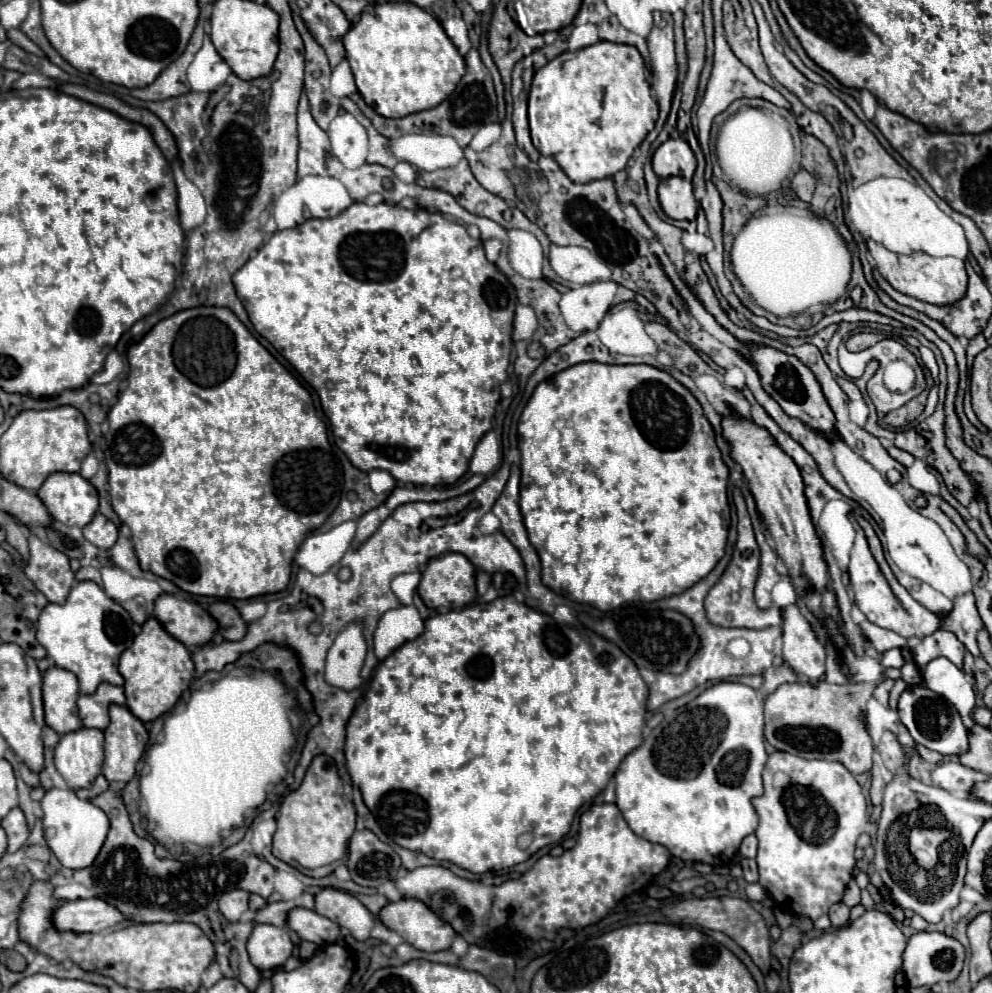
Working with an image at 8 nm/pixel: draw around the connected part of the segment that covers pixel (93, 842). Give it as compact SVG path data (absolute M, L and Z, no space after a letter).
M49 789L41 801L43 809L43 831L47 845L59 859L59 863L67 869L85 869L93 865L97 859L105 835L109 833L109 817L105 811L95 807L91 801L83 801L71 789Z

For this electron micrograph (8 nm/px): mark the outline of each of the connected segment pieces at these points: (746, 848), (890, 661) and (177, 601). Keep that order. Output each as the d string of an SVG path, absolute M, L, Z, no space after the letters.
M747 835L741 843L741 849L739 849L739 855L747 857L747 859L753 859L757 855L757 837L755 835Z
M889 649L885 655L883 655L883 665L885 667L897 667L901 669L905 665L905 657L901 655L899 649Z
M167 593L155 599L153 617L171 637L181 641L189 649L209 643L213 633L217 631L217 621L197 603Z

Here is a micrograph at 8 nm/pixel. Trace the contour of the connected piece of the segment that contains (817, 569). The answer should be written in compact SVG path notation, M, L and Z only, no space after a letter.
M731 411L729 415L723 415L721 427L723 427L725 441L731 445L731 457L743 467L743 473L749 481L749 489L755 497L757 509L763 515L763 519L769 523L771 537L775 541L775 551L789 567L789 573L799 597L819 621L825 623L827 615L831 615L841 625L835 595L827 585L827 563L823 559L821 541L811 523L807 499L803 495L805 485L803 485L799 467L777 445L777 441L769 435L765 427L755 425L753 421L741 417L739 413Z

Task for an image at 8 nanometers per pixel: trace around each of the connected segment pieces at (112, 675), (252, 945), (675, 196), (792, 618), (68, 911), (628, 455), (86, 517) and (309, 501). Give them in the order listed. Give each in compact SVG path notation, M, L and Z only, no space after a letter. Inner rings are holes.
M79 581L63 605L49 603L37 629L37 641L47 649L47 655L57 667L63 667L77 675L81 693L93 693L101 683L123 685L123 677L117 671L119 655L131 645L133 621L129 613L93 581Z
M255 925L247 941L247 951L251 963L263 971L263 969L281 967L291 957L293 943L285 927Z
M681 177L661 179L659 183L659 203L667 217L693 221L697 215L697 199L693 197L691 181Z
M791 605L783 611L783 659L797 675L805 677L805 683L809 685L817 685L825 675L825 647L797 605Z
M75 899L63 903L53 913L53 923L61 931L97 933L125 923L125 915L105 899Z
M579 363L547 381L541 381L529 403L525 405L518 423L519 451L521 451L521 515L533 547L537 549L543 571L541 581L545 587L577 603L587 603L599 611L611 611L623 603L651 603L693 587L701 581L717 561L725 555L725 543L729 533L729 501L727 501L727 477L729 469L721 459L715 443L715 433L705 419L701 405L679 381L669 373L651 365L603 365L603 363Z
M53 473L37 491L49 515L63 525L85 527L99 507L95 487L79 473Z
M213 307L213 317L199 317L199 315L197 315L197 311L195 311L195 313L193 313L193 311L181 311L181 313L175 313L175 315L171 315L171 317L167 317L167 319L163 319L163 321L159 321L159 323L157 323L157 325L155 325L155 327L153 327L153 329L151 329L151 331L149 331L149 333L147 333L147 335L145 335L145 337L143 337L143 339L141 339L141 341L139 341L139 343L137 343L137 345L133 345L133 347L131 347L131 349L129 349L129 353L127 353L127 359L129 359L129 365L131 365L131 373L129 373L129 379L127 379L127 389L125 389L125 391L123 391L123 393L121 393L121 395L119 395L119 399L117 399L117 403L115 403L115 405L113 405L113 407L111 407L111 411L109 411L109 431L107 431L107 433L105 433L105 441L107 441L107 445L111 445L111 447L107 447L107 461L105 461L105 463L107 463L107 467L109 467L109 487L111 487L111 489L109 489L109 495L111 495L111 505L113 505L113 511L115 511L115 513L117 513L117 517L119 517L119 519L121 519L121 523L125 523L125 525L127 525L127 527L129 527L129 529L131 529L131 539L133 539L133 547L135 547L135 553L137 553L137 557L139 557L139 563L141 563L141 569L143 569L143 571L151 571L151 573L155 573L155 575L157 575L157 577L163 577L163 579L167 579L167 581L171 581L171 583L175 583L175 585L177 585L177 587L179 587L179 589L183 589L183 591L187 591L187 593L193 593L193 595L209 595L209 597L225 597L225 599L251 599L251 597L259 597L259 595L267 595L267 593L279 593L279 591L283 591L283 589L285 589L285 587L287 587L287 585L289 585L289 577L291 577L291 563L293 563L293 555L295 555L295 553L297 553L297 547L299 547L299 545L301 545L301 541L303 541L303 539L305 539L305 535L307 535L307 533L311 533L311 531L315 531L315 529L317 529L317 527L321 527L321 525L323 525L323 523L325 523L325 519L327 519L327 517L329 517L329 515L331 515L331 513L333 513L333 509L335 509L335 507L337 507L337 503L339 503L339 483L337 483L337 479L335 479L335 469L333 469L333 455L331 455L331 445L329 445L329 439L327 439L327 427L325 427L325 423L323 423L323 421L321 421L321 419L319 419L319 417L317 417L317 413L315 413L315 407L313 407L313 399L311 399L311 395L309 395L309 391L307 391L307 389L305 389L305 387L303 387L303 385L301 385L301 383L299 383L299 381L297 381L297 377L295 377L295 375L293 375L293 373L291 373L291 371L287 371L287 369L285 369L285 367L283 367L283 365L281 365L281 363L279 363L279 361L277 361L277 359L275 359L275 357L273 357L273 355L271 355L271 353L269 353L269 351L267 351L267 349L265 349L265 347L263 347L263 345L261 345L261 343L259 343L259 341L257 341L257 339L255 339L255 337L253 337L253 335L251 335L251 333L249 333L249 331L247 331L247 327L245 327L245 325L243 325L243 323L239 323L239 319L237 319L237 317L235 317L235 315L233 315L233 313L231 313L231 311L229 311L229 309L223 309L223 307ZM233 339L237 339L237 371L233 371L233 369L231 369L231 367L233 367L233 365L231 365L231 363L233 363L233 359L235 359L235 355L233 355L233 353L231 353L231 351L235 351L235 349L233 349ZM211 343L215 343L215 349L217 349L217 347L221 347L221 345L223 345L223 349L225 349L225 351L227 351L227 349L229 349L229 371L233 371L233 375L229 375L229 379L225 379L225 383L221 383L221 387L207 387L207 383L215 383L215 381L221 381L221 379L219 379L219 373L221 373L221 371L219 371L219 369L217 369L217 367L215 367L215 365L213 365L213 367L209 367L209 365L211 365L211 361L213 361L213 359L211 359L211 357L215 357L215 355L211 355L211 353L209 353L209 347L213 347L213 345L211 345ZM301 439L313 439L313 443L305 443L305 447L301 447Z

